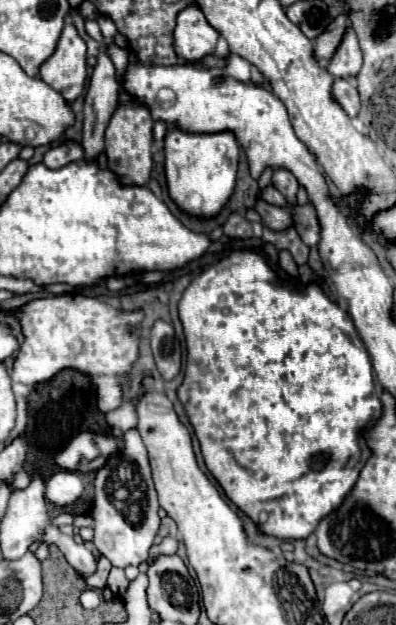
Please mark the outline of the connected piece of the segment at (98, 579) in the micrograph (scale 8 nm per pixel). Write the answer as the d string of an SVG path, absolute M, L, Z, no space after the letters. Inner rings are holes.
M99 557L97 573L93 573L93 575L89 575L89 577L85 579L87 587L89 587L89 589L103 589L105 583L107 583L107 575L109 575L109 571L111 571L111 563L109 563L109 559Z

